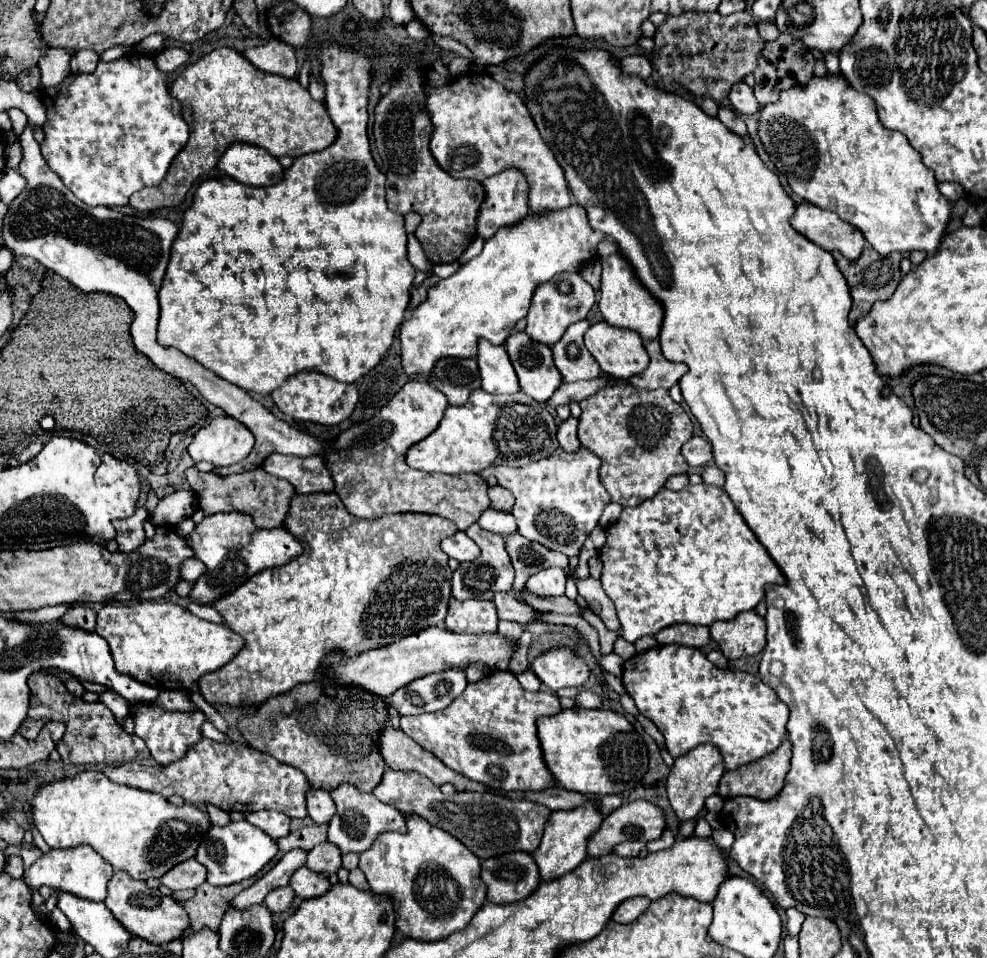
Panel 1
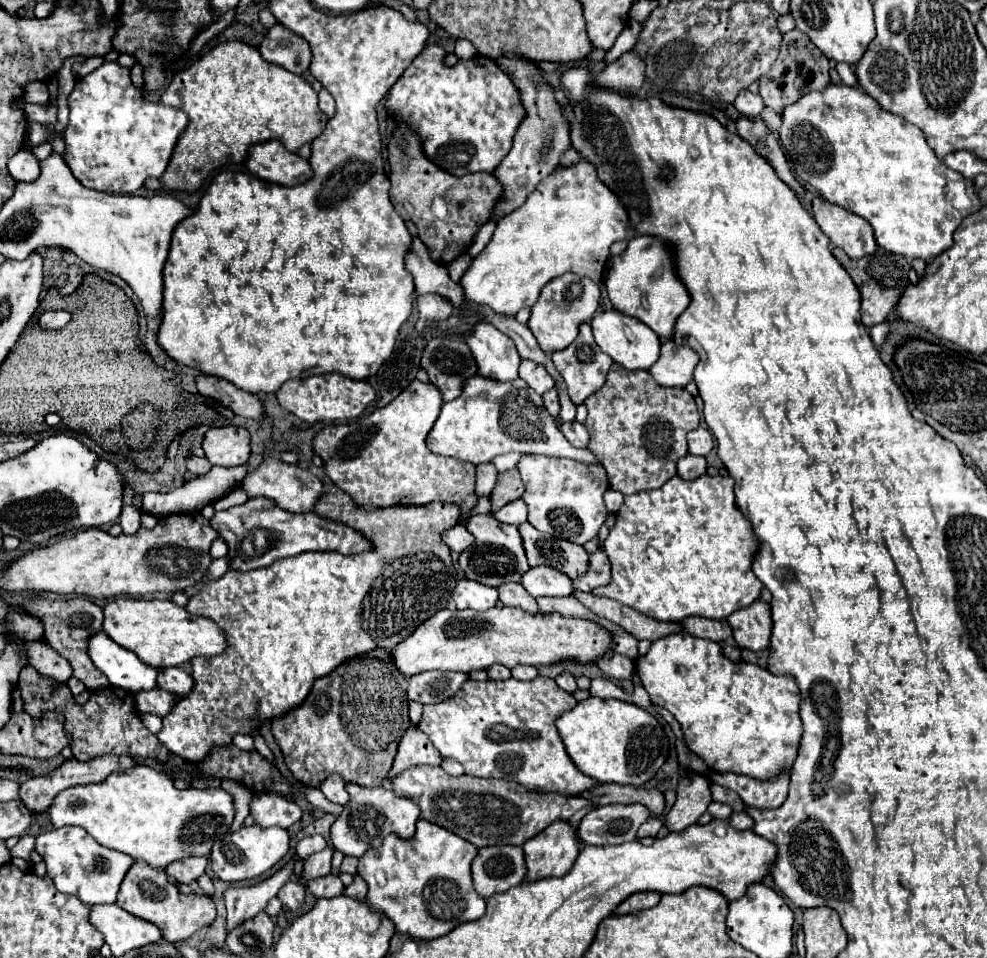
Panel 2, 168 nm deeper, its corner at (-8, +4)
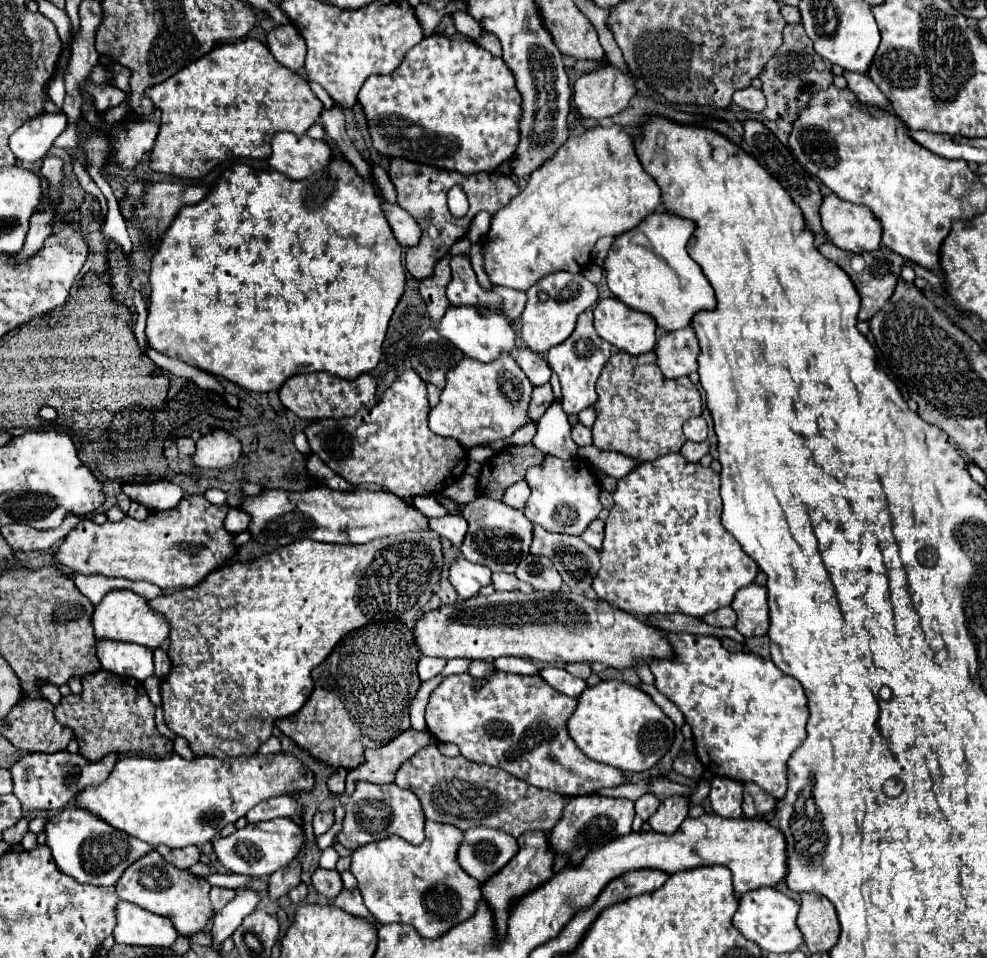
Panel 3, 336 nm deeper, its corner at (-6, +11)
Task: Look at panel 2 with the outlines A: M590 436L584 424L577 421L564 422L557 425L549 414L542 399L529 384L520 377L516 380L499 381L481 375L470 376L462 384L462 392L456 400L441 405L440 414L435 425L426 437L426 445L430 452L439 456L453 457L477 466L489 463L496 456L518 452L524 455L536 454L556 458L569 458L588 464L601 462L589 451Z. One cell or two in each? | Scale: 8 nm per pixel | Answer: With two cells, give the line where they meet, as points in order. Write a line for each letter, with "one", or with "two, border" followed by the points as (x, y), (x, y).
A: two, border (559, 425), (562, 434), (573, 445), (576, 447), (587, 447)

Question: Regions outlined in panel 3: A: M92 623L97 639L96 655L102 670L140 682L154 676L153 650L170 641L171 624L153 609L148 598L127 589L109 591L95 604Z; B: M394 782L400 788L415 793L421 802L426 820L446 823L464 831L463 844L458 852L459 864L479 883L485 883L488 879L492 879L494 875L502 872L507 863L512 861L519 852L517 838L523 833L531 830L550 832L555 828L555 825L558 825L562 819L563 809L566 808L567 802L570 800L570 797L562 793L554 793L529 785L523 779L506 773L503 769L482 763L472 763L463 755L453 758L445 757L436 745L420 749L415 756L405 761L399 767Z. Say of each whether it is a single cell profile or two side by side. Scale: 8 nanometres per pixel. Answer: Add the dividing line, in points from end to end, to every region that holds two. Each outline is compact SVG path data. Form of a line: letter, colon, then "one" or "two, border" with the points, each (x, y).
A: two, border (97, 640), (109, 638), (112, 640), (135, 642), (152, 650)
B: two, border (464, 832), (468, 828), (475, 826), (489, 827), (502, 830), (516, 838)

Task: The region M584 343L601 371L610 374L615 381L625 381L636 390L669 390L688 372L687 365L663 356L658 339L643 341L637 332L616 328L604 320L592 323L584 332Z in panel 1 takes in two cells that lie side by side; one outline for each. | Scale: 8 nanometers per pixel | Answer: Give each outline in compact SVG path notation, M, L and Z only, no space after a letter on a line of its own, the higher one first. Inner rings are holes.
M599 321L592 323L592 326L584 332L584 343L590 356L598 362L601 371L610 374L615 381L625 381L637 374L640 374L649 365L642 336L638 336L633 330L616 328L608 322Z
M658 339L644 341L644 345L649 355L649 365L640 374L626 379L625 383L636 390L669 390L680 383L680 378L688 372L687 365L663 356Z

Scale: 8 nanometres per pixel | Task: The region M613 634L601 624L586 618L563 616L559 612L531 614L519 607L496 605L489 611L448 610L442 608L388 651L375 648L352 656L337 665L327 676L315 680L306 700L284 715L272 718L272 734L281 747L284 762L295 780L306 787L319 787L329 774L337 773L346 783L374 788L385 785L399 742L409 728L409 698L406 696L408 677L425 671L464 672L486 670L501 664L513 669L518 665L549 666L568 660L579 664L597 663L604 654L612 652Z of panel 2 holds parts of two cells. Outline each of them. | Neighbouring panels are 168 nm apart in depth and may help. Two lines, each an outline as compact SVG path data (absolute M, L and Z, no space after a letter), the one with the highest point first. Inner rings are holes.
M496 605L489 611L448 610L442 608L428 618L421 626L403 639L396 648L390 650L390 656L402 675L411 677L425 671L464 672L467 676L473 670L486 670L489 666L501 664L513 669L518 665L549 666L568 660L579 664L597 663L604 654L612 652L613 634L601 624L586 618L563 616L559 612L540 612L531 614L519 607Z
M375 648L352 656L327 676L315 680L306 700L284 715L272 718L272 734L281 747L284 762L295 780L306 787L319 787L329 774L337 773L346 783L374 788L385 785L399 742L409 728L408 677L397 670L390 651Z

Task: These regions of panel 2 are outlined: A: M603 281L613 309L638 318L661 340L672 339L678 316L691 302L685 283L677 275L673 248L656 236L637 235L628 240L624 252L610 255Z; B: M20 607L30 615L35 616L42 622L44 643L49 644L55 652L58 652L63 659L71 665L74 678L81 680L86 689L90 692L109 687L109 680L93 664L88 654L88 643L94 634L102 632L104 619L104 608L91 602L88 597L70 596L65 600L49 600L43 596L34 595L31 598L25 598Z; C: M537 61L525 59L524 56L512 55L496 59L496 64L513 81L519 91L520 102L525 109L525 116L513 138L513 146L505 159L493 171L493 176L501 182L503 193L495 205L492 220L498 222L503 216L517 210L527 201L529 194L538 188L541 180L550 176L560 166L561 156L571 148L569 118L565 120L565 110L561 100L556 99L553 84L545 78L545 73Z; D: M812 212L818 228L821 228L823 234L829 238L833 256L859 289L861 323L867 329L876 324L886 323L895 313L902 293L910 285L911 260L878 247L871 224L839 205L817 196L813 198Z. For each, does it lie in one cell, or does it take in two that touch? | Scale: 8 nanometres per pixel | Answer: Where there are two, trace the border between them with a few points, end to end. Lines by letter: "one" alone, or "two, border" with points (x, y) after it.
A: one
B: one
C: one
D: two, border (831, 246), (840, 247), (853, 258), (872, 253), (877, 246)

